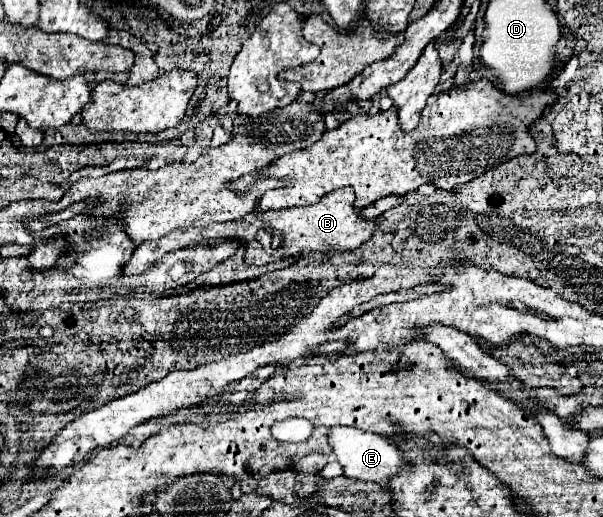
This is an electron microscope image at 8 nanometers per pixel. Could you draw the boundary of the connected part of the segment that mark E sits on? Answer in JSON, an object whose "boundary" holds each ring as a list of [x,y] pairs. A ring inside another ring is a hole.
{"boundary":[[[348,426],[332,428],[330,446],[334,448],[336,460],[340,462],[344,476],[348,476],[348,478],[388,484],[388,480],[392,480],[392,476],[396,476],[400,470],[412,468],[412,464],[404,458],[404,452],[400,452],[400,448],[396,444],[390,444],[384,436],[364,432],[358,428],[348,428]]]}

